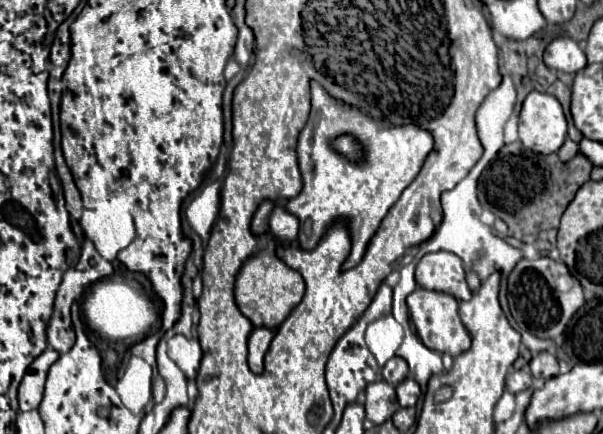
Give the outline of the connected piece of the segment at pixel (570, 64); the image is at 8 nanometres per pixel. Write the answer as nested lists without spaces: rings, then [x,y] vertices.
[[[562,36],[562,38],[554,38],[546,50],[544,50],[544,64],[550,70],[558,70],[558,72],[578,72],[586,66],[586,56],[582,52],[582,48],[576,44],[576,40]]]

